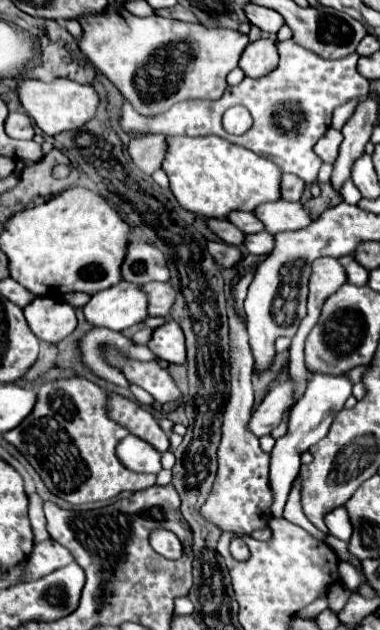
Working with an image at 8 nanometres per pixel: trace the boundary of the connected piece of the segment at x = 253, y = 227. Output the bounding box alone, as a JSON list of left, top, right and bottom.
[229,212,265,234]

